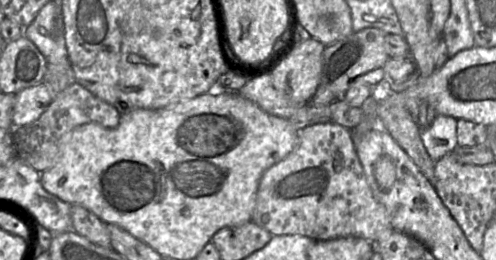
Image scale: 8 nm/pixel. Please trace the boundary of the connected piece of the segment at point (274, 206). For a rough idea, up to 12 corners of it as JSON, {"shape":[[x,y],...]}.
{"shape":[[352,130],[298,132],[263,174],[272,235],[376,244],[394,230]]}

